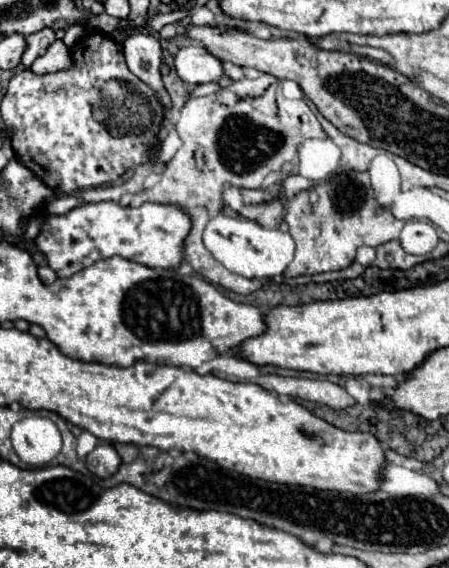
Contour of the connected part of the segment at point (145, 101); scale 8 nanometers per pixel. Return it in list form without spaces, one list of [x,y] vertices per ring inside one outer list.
[[[91,33],[77,43],[73,49],[73,67],[67,71],[39,77],[31,69],[21,69],[9,81],[7,95],[1,101],[1,115],[13,133],[11,143],[17,159],[57,193],[97,187],[115,181],[131,167],[147,163],[147,145],[153,141],[153,133],[159,129],[161,113],[161,105],[155,101],[151,89],[137,77],[129,75],[121,43],[105,37],[103,33]]]

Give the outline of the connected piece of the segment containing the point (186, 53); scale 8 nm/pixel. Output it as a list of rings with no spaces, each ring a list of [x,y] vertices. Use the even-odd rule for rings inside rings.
[[[199,45],[181,47],[175,53],[175,71],[185,83],[191,85],[219,81],[223,75],[221,61],[215,59],[205,47]]]

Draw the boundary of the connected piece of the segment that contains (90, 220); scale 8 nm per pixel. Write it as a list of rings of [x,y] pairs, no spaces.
[[[115,201],[85,203],[65,215],[49,215],[43,233],[37,237],[37,249],[45,253],[47,265],[57,277],[73,273],[113,255],[147,265],[147,267],[177,267],[183,259],[181,247],[191,229],[189,217],[175,205],[143,203],[141,207],[119,207]]]

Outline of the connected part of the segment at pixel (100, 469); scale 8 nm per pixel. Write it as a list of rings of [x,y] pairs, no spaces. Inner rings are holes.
[[[99,443],[89,455],[87,455],[87,461],[85,461],[87,469],[101,477],[101,479],[107,479],[111,477],[119,465],[121,465],[121,457],[117,455],[117,451],[113,449],[111,443]]]

